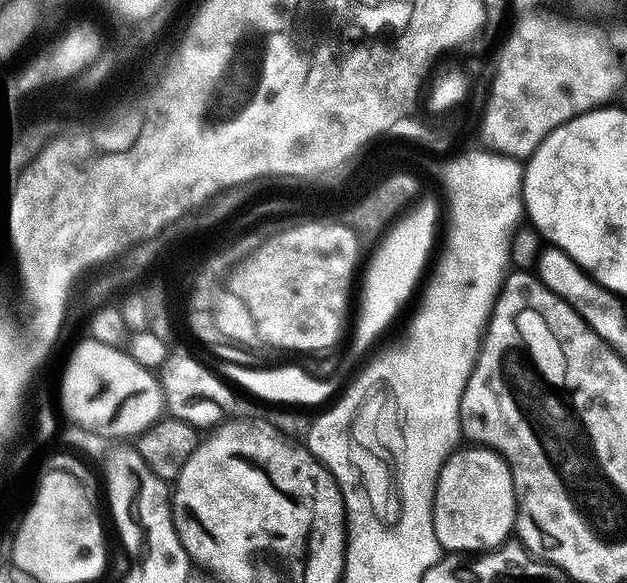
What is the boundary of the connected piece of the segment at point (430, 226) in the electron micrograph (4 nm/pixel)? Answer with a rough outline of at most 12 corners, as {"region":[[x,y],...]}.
{"region":[[420,202],[367,266],[351,354],[361,357],[426,269],[441,208]]}

